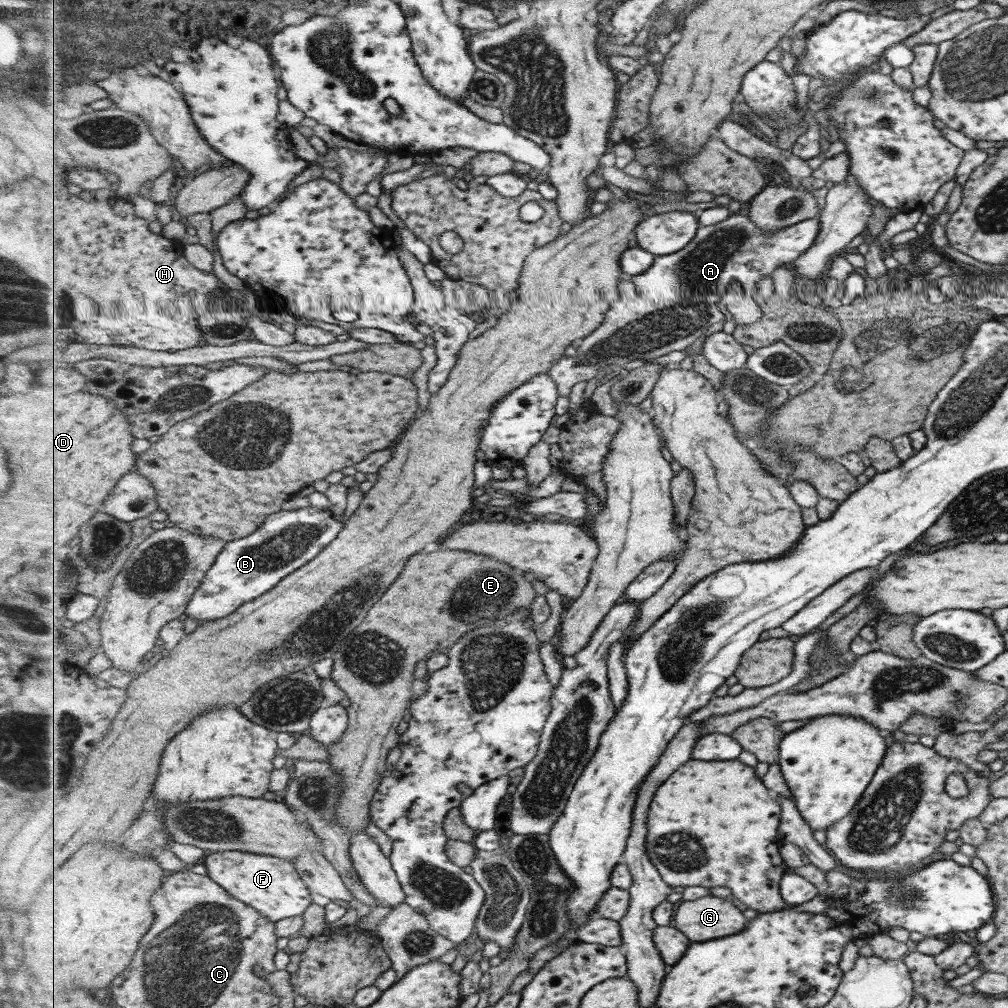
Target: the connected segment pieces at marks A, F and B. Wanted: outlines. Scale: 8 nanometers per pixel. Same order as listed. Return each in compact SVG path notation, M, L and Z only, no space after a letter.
M734 213L719 223L701 226L698 236L683 250L657 256L651 268L639 276L633 276L632 282L639 296L657 301L669 300L672 304L689 306L718 303L720 292L729 292L727 288L733 281L750 289L763 276L775 272L777 266L793 263L810 250L817 240L818 230L818 216L775 232L766 232L749 215Z
M240 850L209 852L203 864L208 876L240 901L256 908L273 922L303 916L313 900L309 888L292 862L278 856L253 854Z
M311 505L270 515L253 534L226 544L218 560L207 571L185 614L203 624L225 618L246 602L269 593L279 581L313 561L330 545L344 529L347 518L344 512L342 519L337 520L331 511Z

